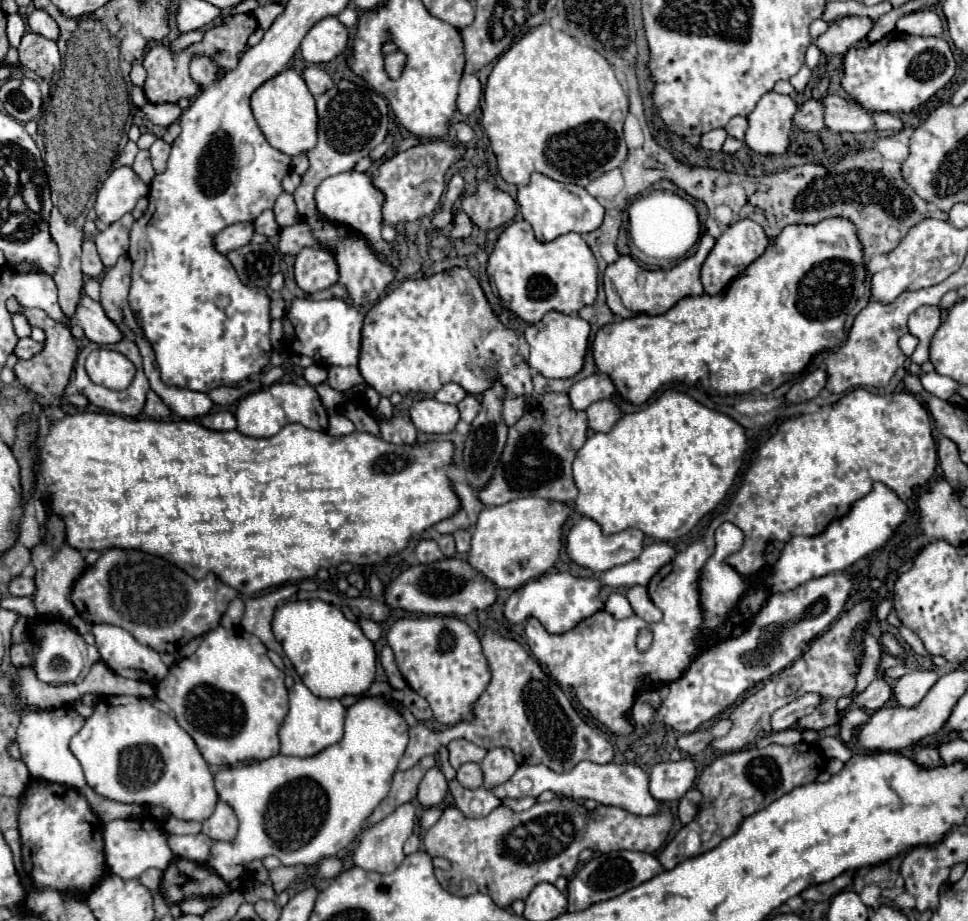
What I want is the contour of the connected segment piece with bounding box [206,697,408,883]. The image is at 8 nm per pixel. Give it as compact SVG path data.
M380 697L358 699L348 707L342 741L322 749L312 757L274 755L256 765L228 767L214 775L218 799L228 803L238 817L238 835L234 841L214 841L212 859L206 863L224 881L234 881L246 873L248 863L274 855L282 865L316 865L326 857L334 857L348 849L362 833L362 823L388 795L398 761L408 745L408 725L404 717Z

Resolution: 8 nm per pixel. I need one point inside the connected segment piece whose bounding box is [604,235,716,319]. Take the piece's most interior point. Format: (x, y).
(630, 290)

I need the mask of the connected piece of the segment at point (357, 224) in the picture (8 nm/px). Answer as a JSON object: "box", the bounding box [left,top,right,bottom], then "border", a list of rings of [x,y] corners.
{"box":[316,171,392,265],"border":[[[346,171],[340,175],[332,175],[328,179],[324,179],[318,187],[316,187],[316,209],[320,211],[320,215],[324,215],[330,221],[342,221],[352,225],[354,229],[358,229],[366,239],[368,245],[372,247],[372,251],[376,251],[376,257],[382,263],[392,265],[392,247],[382,239],[380,229],[382,229],[382,193],[372,185],[370,177],[366,173],[358,173],[358,171]]]}

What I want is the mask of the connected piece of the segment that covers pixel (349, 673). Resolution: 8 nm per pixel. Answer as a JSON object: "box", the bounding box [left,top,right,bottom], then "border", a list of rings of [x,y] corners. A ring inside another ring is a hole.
{"box":[272,599,376,699],"border":[[[320,599],[316,601],[286,601],[276,609],[272,631],[282,643],[286,657],[292,661],[302,683],[318,697],[342,699],[346,695],[362,695],[370,689],[376,671],[376,651],[358,623],[352,623],[344,613]]]}

